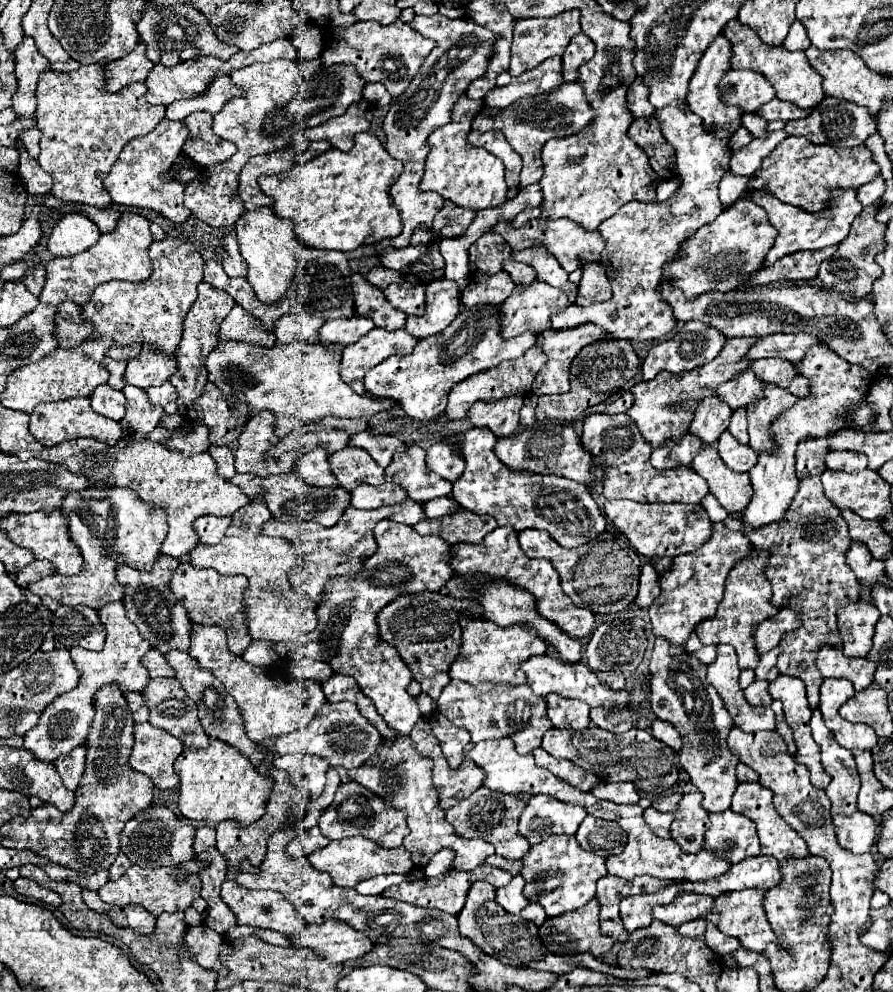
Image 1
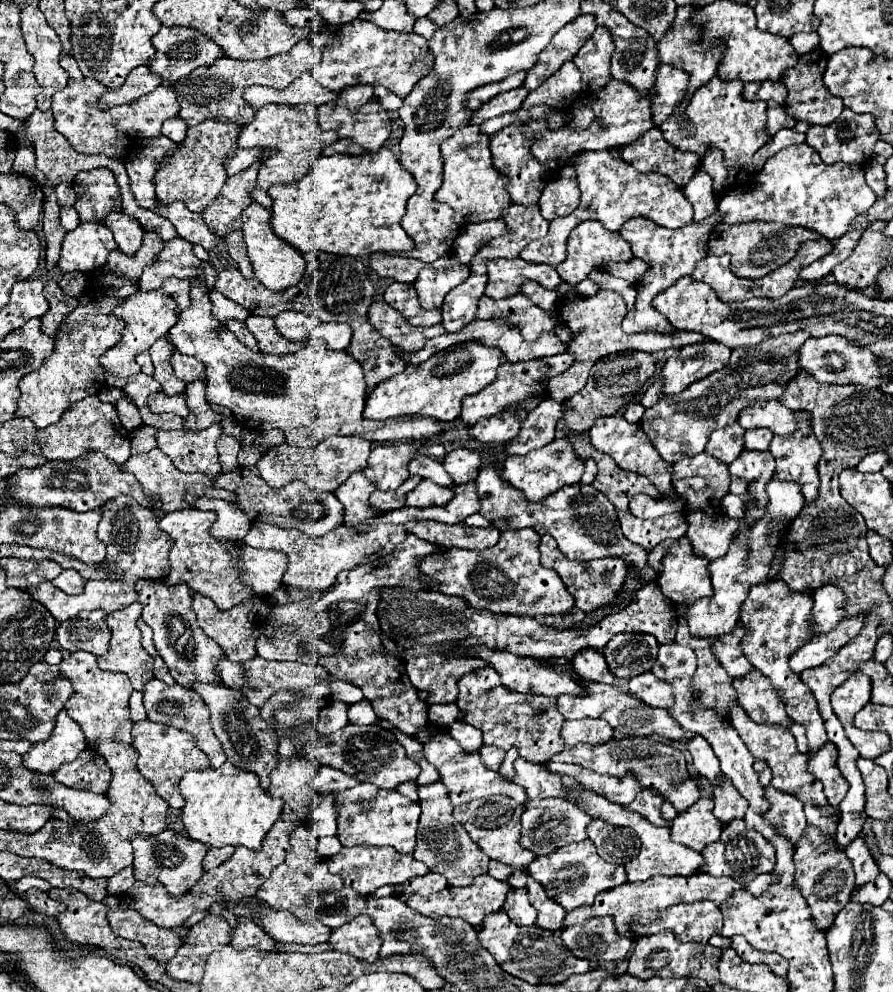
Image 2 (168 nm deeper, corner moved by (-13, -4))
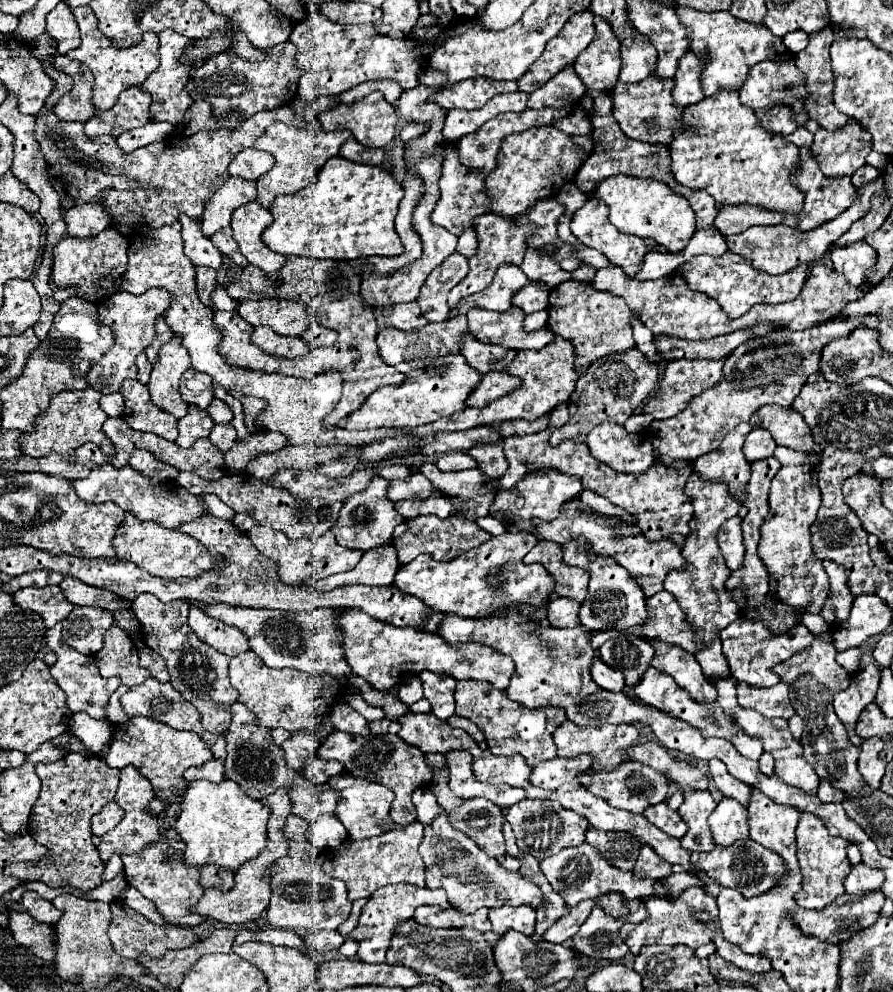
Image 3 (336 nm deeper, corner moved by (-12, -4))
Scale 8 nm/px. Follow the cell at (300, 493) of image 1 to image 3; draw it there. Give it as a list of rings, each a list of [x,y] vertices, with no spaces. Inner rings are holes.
[[[180,473],[176,481],[180,481],[180,485],[186,487],[192,495],[206,495],[206,493],[218,495],[236,513],[246,513],[254,521],[258,521],[262,525],[270,525],[272,529],[286,533],[290,539],[322,537],[326,531],[330,531],[334,527],[334,523],[338,521],[338,511],[342,509],[342,503],[338,503],[338,501],[326,505],[324,499],[320,499],[320,497],[298,499],[298,497],[290,495],[286,489],[260,481],[260,479],[252,477],[250,473],[228,473],[218,481],[206,481],[194,473]]]

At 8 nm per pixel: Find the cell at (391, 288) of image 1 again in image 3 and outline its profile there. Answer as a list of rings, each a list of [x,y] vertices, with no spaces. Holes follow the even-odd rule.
[[[416,301],[410,303],[398,303],[398,307],[390,309],[390,325],[402,331],[410,331],[410,329],[420,329],[424,327],[428,321],[426,317],[422,317],[420,307]]]

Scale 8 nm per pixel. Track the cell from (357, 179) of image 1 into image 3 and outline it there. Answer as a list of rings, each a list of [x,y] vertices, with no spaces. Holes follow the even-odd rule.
[[[332,157],[324,163],[318,173],[316,183],[306,187],[304,191],[292,195],[280,195],[274,199],[270,213],[274,223],[264,231],[262,241],[280,255],[302,255],[310,259],[356,259],[368,255],[400,255],[404,251],[402,241],[394,229],[394,217],[398,211],[398,203],[404,195],[402,185],[394,179],[394,175],[378,165],[362,165],[348,161],[344,157]]]

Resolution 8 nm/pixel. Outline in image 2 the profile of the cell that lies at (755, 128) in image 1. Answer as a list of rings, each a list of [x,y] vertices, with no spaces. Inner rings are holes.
[[[769,101],[767,103],[769,109],[767,109],[767,117],[769,117],[769,123],[767,123],[767,133],[769,135],[775,135],[779,129],[783,127],[795,127],[797,119],[793,119],[787,111],[785,111],[785,105],[781,103],[775,103],[775,101]]]

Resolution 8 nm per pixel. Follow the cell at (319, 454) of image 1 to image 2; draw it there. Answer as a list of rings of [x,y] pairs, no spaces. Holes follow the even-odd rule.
[[[363,473],[351,475],[351,479],[343,483],[343,487],[337,487],[335,495],[345,505],[343,523],[347,527],[353,527],[355,531],[359,531],[363,521],[377,517],[377,509],[373,509],[369,503],[369,497],[373,491],[375,491],[375,485]]]

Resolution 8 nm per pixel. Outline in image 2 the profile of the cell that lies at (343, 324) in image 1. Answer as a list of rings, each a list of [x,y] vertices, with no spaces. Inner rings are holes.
[[[319,323],[309,335],[323,339],[331,351],[345,351],[351,341],[351,327],[347,323]]]

